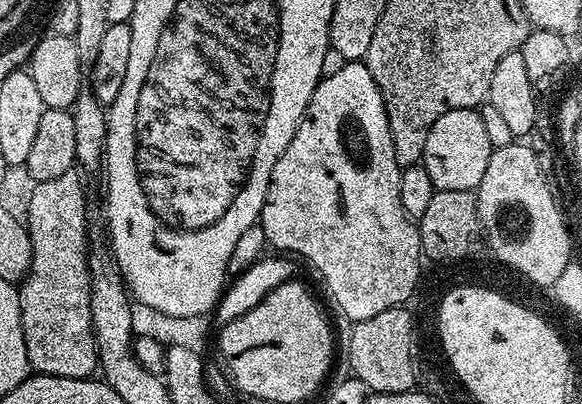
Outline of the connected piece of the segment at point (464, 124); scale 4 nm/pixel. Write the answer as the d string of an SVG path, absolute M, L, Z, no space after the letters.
M478 109L454 110L445 112L445 116L441 116L441 120L437 120L429 128L421 164L425 172L429 172L429 180L433 180L436 190L474 192L479 189L481 176L485 176L485 168L489 168L492 149Z

